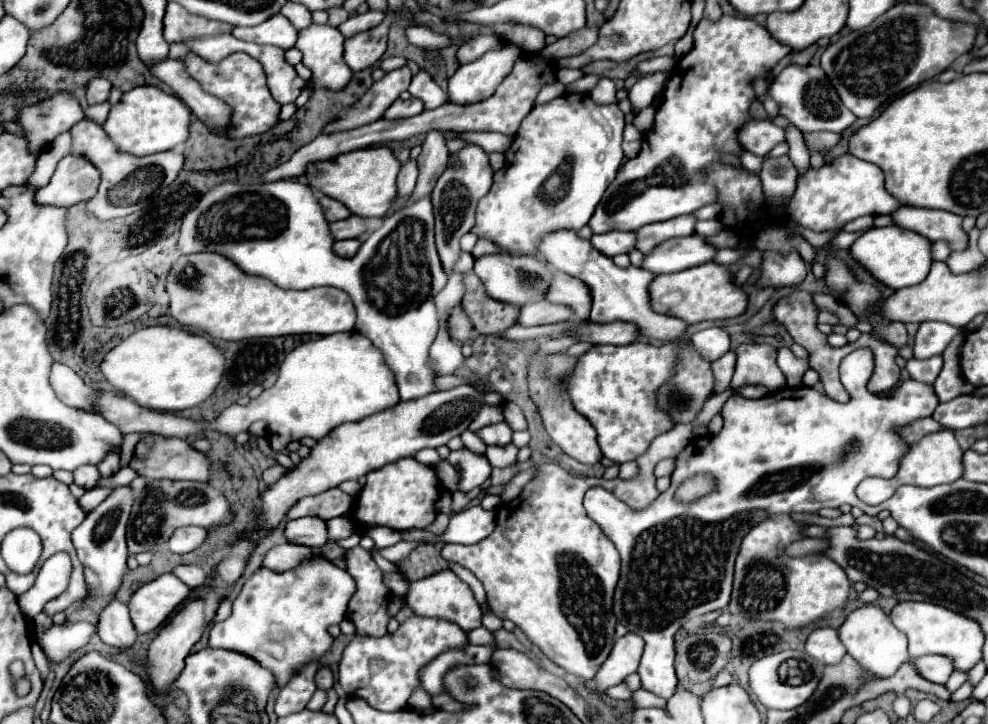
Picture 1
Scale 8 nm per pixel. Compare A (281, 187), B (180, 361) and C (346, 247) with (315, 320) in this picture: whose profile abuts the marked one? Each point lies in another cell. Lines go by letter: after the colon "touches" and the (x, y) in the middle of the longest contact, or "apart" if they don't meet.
A: touches (277, 284)
B: touches (182, 326)
C: apart

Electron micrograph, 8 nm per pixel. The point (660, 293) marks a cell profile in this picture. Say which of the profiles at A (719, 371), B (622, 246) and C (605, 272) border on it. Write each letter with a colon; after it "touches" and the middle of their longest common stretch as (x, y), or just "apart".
A: apart
B: apart
C: touches (659, 312)

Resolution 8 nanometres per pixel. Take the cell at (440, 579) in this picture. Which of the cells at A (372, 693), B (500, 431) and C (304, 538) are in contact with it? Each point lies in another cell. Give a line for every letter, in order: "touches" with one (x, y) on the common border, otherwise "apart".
A: touches (443, 619)
B: apart
C: apart

